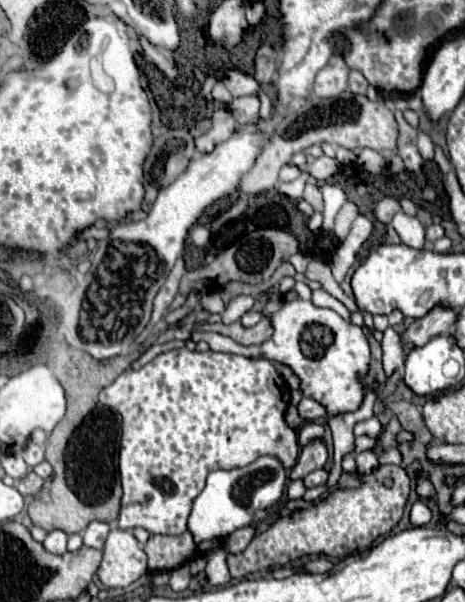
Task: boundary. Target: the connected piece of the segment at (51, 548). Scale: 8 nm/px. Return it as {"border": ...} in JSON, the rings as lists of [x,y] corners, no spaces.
{"border":[[[54,530],[46,536],[44,548],[52,554],[64,554],[66,552],[66,542],[68,542],[68,534],[62,532],[62,530]]]}

